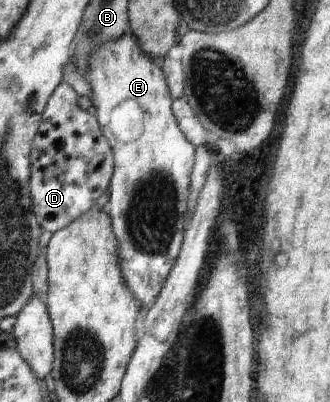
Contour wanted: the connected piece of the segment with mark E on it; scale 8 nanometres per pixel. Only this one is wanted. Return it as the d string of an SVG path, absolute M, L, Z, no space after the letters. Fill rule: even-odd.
M127 32L117 40L105 44L91 54L86 79L91 85L91 102L103 136L114 156L114 169L108 188L107 212L117 238L119 268L133 298L142 306L151 306L175 264L184 240L185 212L189 200L189 176L195 160L194 144L187 140L172 111L172 98L156 61L139 48L139 42Z

